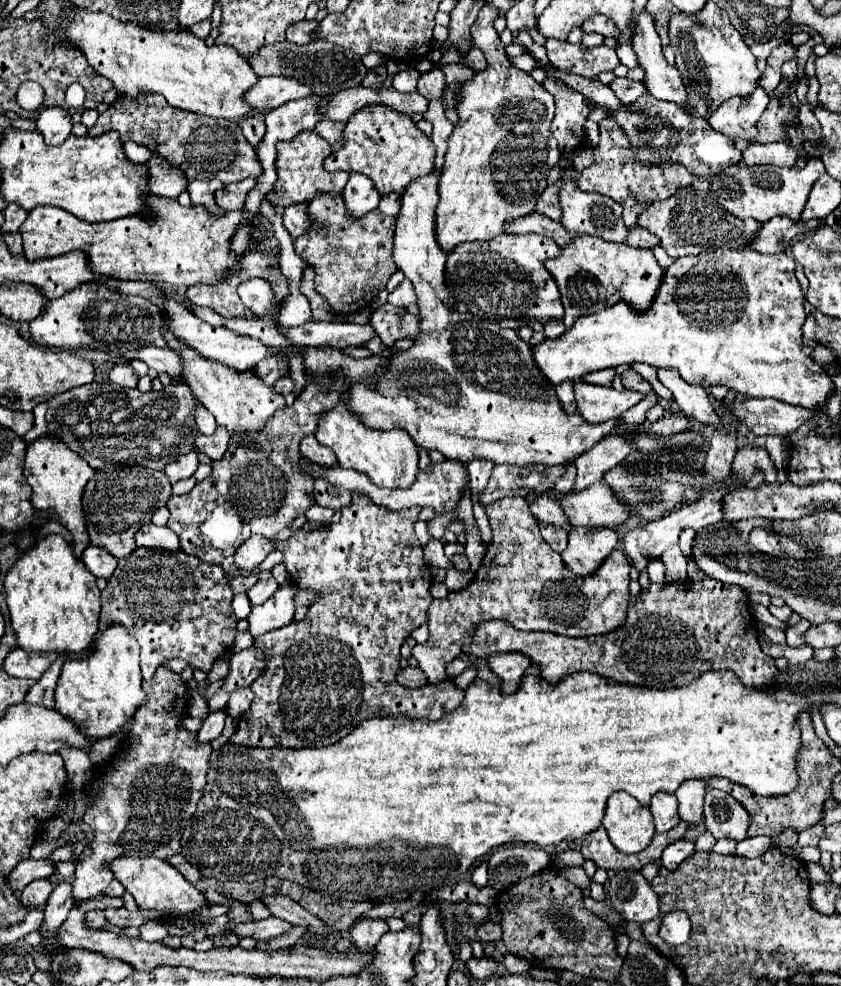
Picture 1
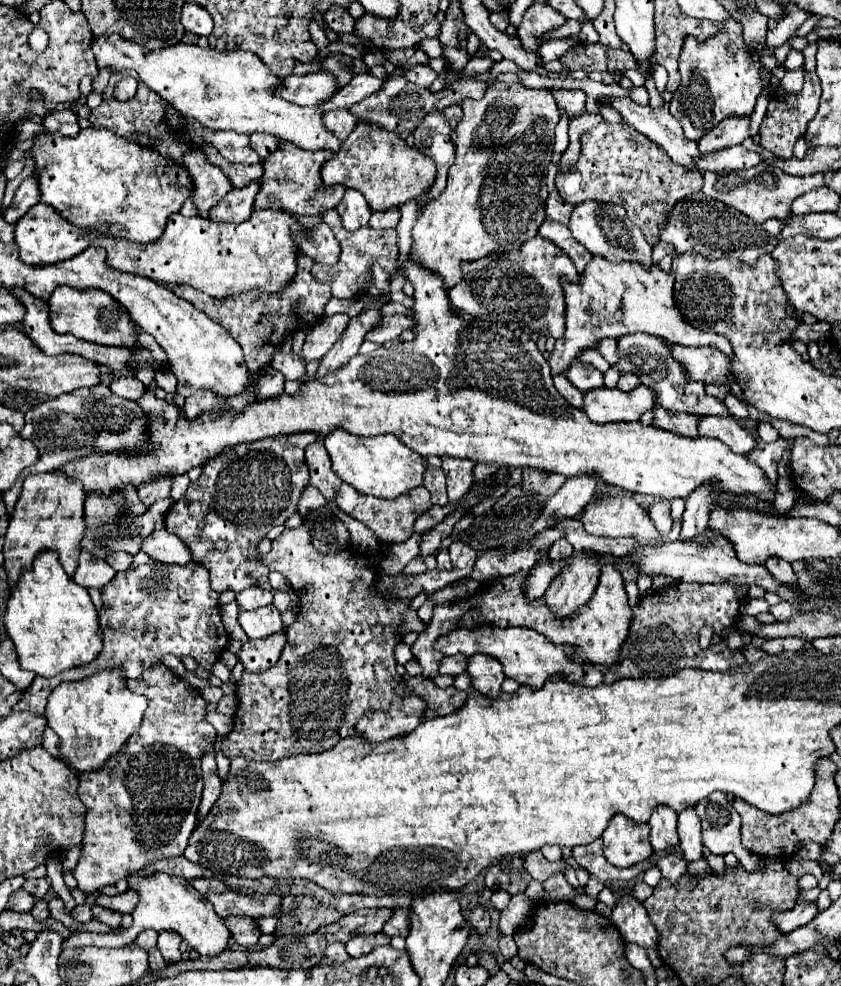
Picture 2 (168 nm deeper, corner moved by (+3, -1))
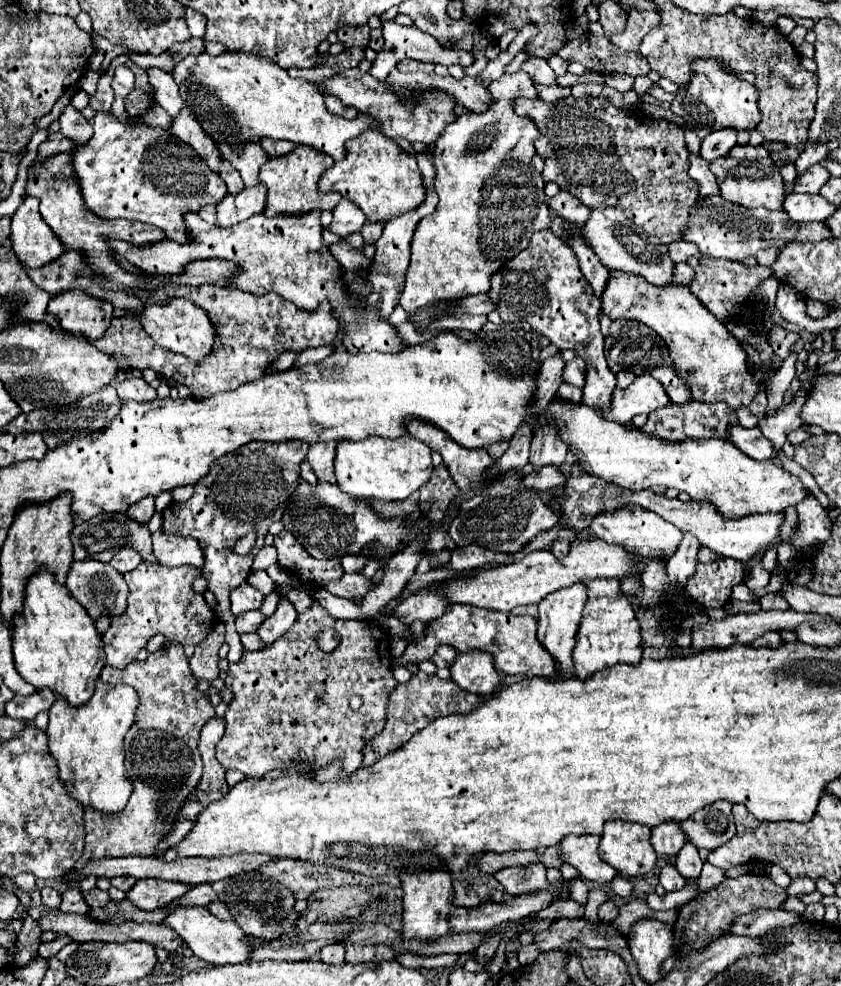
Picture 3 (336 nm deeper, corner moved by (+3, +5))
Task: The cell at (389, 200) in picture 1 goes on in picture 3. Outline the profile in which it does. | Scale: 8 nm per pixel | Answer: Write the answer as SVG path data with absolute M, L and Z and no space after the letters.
M366 222L364 228L360 230L360 234L362 234L362 238L364 238L364 244L374 244L374 242L380 238L382 228L384 228L384 226L372 226L372 222Z

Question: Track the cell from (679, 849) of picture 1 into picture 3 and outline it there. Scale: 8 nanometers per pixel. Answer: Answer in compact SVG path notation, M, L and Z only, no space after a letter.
M668 864L668 866L664 866L662 872L660 872L660 884L664 886L666 892L672 892L672 890L684 888L686 880L678 874L678 870L676 870L672 864Z

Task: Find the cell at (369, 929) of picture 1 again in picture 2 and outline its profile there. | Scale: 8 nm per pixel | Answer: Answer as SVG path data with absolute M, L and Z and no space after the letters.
M376 932L376 934L364 934L364 936L354 936L352 940L346 942L346 950L350 956L364 956L368 952L372 952L372 948L376 946L386 946L390 944L390 936L384 932Z

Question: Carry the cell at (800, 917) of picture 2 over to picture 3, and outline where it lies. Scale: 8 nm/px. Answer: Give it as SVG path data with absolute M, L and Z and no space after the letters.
M780 908L776 910L756 910L750 914L744 914L740 918L736 918L736 922L730 926L730 934L734 936L764 936L764 932L774 930L778 926L792 926L794 922L798 922L798 914L788 914Z

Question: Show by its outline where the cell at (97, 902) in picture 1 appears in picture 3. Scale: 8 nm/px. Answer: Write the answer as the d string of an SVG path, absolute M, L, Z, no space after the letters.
M144 878L144 880L138 880L136 886L126 896L132 898L132 902L136 902L136 906L140 906L142 910L156 910L174 902L190 888L194 888L194 884Z

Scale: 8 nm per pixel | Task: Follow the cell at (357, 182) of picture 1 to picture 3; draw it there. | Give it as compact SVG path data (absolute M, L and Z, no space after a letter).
M342 198L340 204L334 208L334 220L332 220L332 224L328 228L336 236L346 238L352 232L360 232L364 222L366 222L364 214L360 214L360 210L356 210L356 206L352 206L352 202Z

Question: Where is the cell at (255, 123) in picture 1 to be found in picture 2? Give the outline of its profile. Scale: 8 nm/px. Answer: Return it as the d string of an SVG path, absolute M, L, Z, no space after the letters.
M254 132L254 134L250 134L250 144L252 144L252 148L256 150L256 154L260 158L266 158L272 152L272 148L276 148L276 144L280 144L280 142L272 134Z

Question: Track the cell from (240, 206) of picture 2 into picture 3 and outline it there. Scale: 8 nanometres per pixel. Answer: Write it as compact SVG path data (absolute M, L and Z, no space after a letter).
M256 184L252 188L244 188L240 194L228 194L228 198L224 198L224 202L220 202L220 206L216 206L218 210L218 224L222 228L230 228L236 226L244 220L248 220L254 214L264 212L266 208L266 190L264 186Z

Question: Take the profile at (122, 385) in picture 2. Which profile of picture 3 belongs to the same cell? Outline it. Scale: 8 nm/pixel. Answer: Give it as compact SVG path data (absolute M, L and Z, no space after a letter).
M126 378L116 384L116 390L122 400L136 400L136 402L156 400L156 390L142 378Z

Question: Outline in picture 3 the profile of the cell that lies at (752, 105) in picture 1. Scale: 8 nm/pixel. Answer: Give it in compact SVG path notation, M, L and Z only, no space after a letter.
M718 130L716 134L708 134L708 138L702 140L700 156L706 162L714 162L720 156L728 156L732 146L736 146L736 130Z

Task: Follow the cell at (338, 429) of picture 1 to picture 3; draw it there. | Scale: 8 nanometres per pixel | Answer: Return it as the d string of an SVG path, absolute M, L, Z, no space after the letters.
M410 434L394 440L366 438L360 442L340 442L334 464L336 484L342 492L374 500L406 500L430 480L434 468L430 460L430 448Z

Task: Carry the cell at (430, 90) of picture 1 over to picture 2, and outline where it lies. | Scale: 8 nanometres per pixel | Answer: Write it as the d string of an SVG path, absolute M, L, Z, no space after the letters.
M414 66L404 76L406 76L406 80L410 80L418 86L424 86L424 88L430 88L430 84L438 78L438 74L430 66Z

